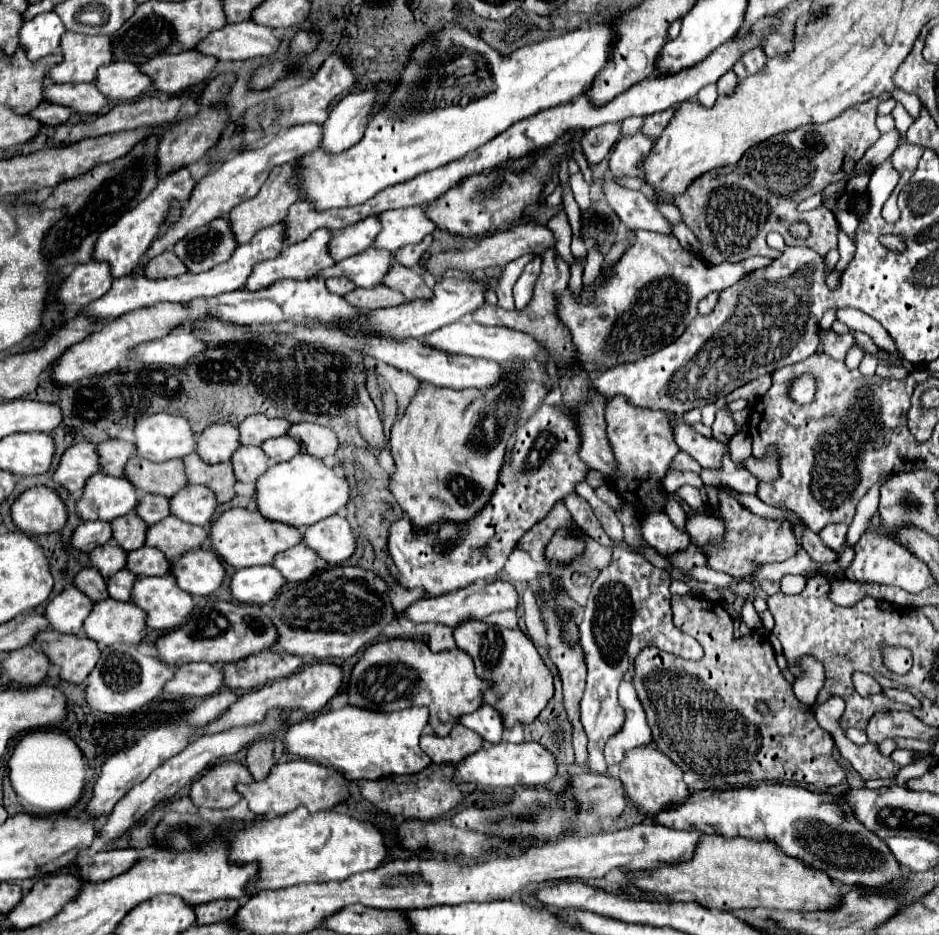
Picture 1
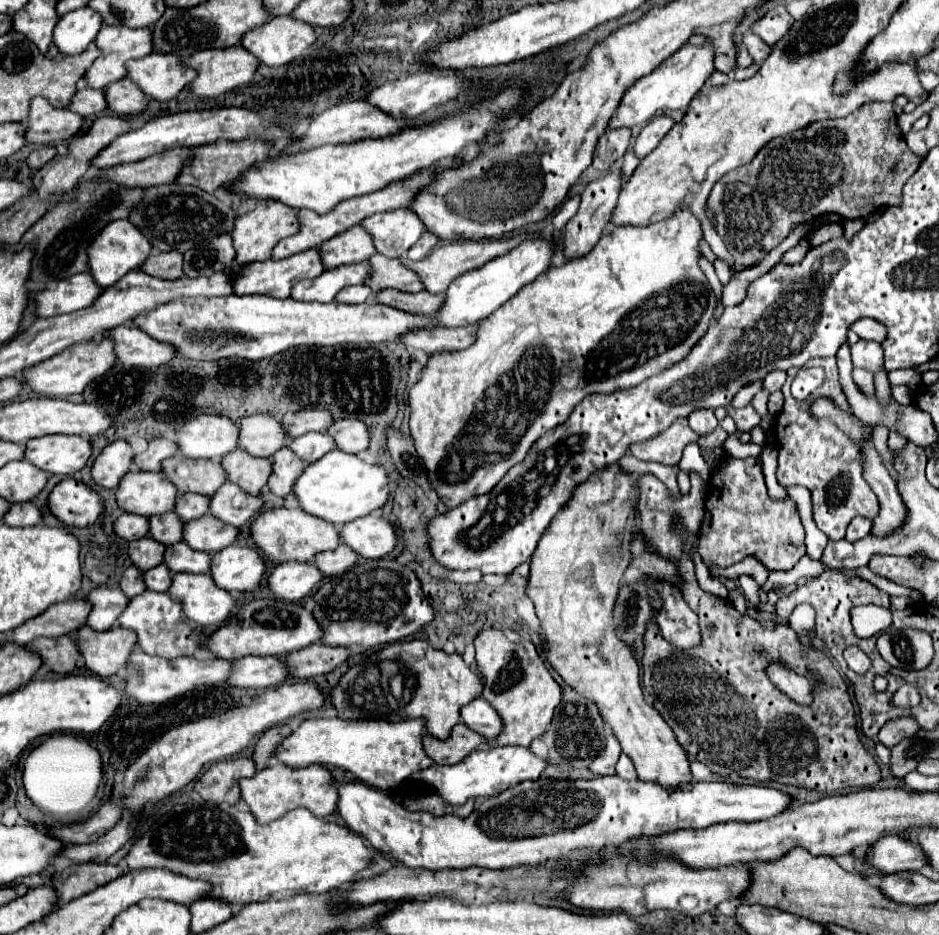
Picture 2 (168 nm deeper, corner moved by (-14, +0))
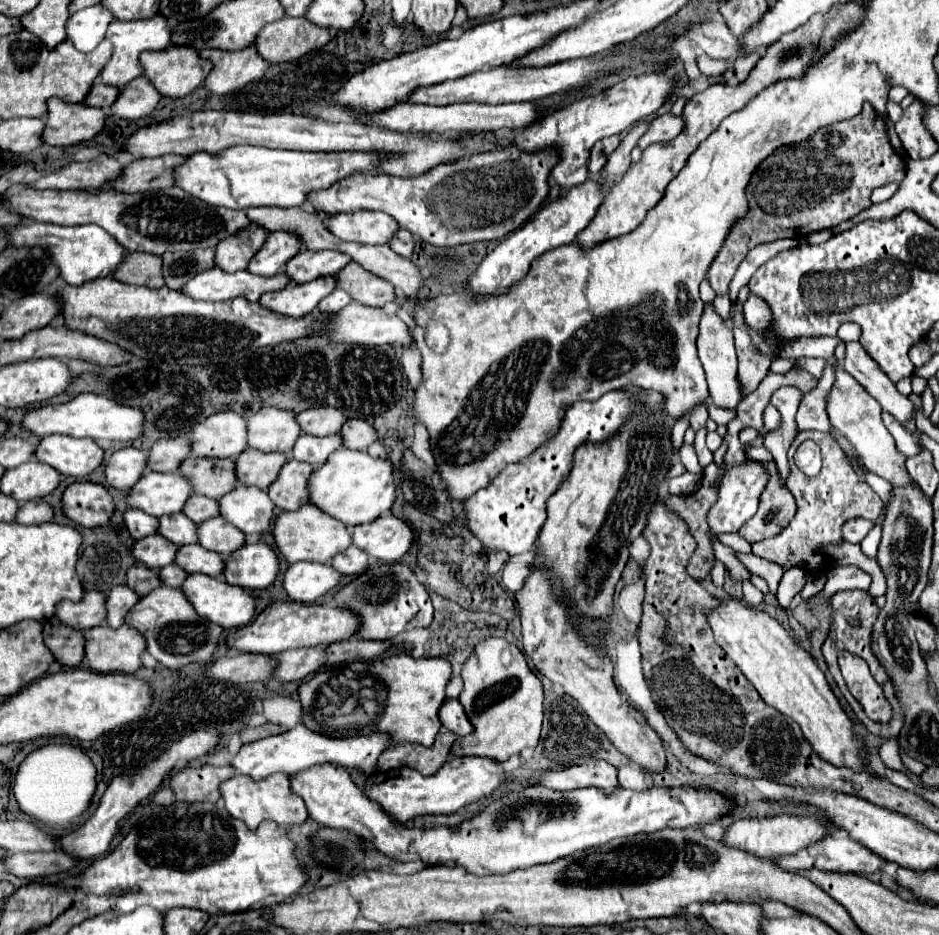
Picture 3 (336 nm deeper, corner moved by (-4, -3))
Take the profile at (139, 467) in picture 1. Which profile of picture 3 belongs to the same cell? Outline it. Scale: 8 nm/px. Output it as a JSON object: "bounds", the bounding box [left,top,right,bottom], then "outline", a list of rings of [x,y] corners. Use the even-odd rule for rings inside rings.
{"bounds":[180,455,236,499],"outline":[[[190,455],[180,463],[180,473],[188,477],[193,493],[220,499],[236,487],[234,463],[230,459],[200,459]]]}

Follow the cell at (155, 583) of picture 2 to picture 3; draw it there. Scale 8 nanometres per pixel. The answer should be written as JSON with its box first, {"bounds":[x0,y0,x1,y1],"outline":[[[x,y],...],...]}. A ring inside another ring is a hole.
{"bounds":[158,565,186,587],"outline":[[[166,565],[164,569],[160,569],[158,577],[160,577],[160,583],[162,583],[162,585],[180,587],[182,581],[186,579],[186,571],[182,571],[178,565]]]}

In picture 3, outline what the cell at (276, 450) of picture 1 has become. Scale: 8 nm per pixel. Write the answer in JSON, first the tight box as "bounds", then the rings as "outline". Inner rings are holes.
{"bounds":[292,435,342,469],"outline":[[[300,435],[294,449],[292,457],[296,461],[310,463],[314,469],[322,467],[324,461],[328,459],[330,453],[342,447],[342,437],[336,435],[326,435],[326,437],[314,437],[314,435]]]}

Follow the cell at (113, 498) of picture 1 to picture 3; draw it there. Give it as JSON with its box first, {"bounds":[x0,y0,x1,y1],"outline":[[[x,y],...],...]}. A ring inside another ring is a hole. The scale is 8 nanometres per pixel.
{"bounds":[126,473,192,517],"outline":[[[148,473],[128,491],[126,503],[152,517],[180,513],[192,495],[190,483],[178,473]]]}

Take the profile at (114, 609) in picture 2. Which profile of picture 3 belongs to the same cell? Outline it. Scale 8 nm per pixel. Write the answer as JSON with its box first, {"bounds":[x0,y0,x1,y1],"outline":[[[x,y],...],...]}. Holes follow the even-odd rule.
{"bounds":[104,585,138,629],"outline":[[[126,585],[112,587],[106,593],[106,619],[104,623],[112,629],[118,629],[124,623],[124,615],[132,609],[132,605],[138,601],[136,593],[128,589]]]}

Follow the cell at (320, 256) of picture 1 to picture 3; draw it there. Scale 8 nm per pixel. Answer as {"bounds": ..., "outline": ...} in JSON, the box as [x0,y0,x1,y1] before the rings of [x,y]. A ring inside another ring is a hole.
{"bounds":[182,267,292,301],"outline":[[[212,267],[190,279],[182,287],[182,291],[192,299],[202,301],[226,301],[232,297],[246,297],[248,301],[258,301],[264,293],[284,289],[290,283],[292,281],[286,273],[278,273],[274,277],[260,277],[248,273],[246,269],[236,273],[224,273],[224,269],[220,267]]]}

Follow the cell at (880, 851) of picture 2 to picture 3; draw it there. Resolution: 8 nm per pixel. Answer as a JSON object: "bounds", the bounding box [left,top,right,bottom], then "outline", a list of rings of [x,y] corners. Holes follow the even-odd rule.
{"bounds":[808,835,884,873],"outline":[[[828,835],[820,843],[808,847],[808,853],[816,857],[816,867],[824,871],[848,871],[848,873],[876,873],[884,867],[884,859],[876,857],[868,847],[852,841],[848,835]]]}

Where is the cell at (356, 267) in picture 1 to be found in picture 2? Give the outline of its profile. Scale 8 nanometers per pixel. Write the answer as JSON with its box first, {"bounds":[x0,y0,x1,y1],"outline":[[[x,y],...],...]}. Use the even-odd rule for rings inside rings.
{"bounds":[290,262,370,302],"outline":[[[368,262],[324,270],[318,278],[296,282],[290,298],[302,300],[302,302],[332,302],[332,298],[342,288],[362,284],[366,276],[370,276],[370,264]]]}

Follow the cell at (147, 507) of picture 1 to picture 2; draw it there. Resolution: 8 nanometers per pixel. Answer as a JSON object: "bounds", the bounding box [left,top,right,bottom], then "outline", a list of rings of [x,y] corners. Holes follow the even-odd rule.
{"bounds":[174,494,210,522],"outline":[[[182,494],[178,498],[178,506],[174,508],[174,512],[184,522],[196,520],[196,518],[208,514],[208,510],[210,510],[210,496],[204,496],[204,494]]]}

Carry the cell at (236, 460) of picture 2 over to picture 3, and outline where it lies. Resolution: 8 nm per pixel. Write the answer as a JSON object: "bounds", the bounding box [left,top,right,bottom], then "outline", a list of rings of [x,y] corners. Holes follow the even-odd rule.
{"bounds":[236,449,286,489],"outline":[[[244,449],[236,459],[236,479],[242,485],[256,485],[258,489],[268,489],[268,485],[278,477],[280,467],[286,457],[280,453],[260,453],[256,449]]]}

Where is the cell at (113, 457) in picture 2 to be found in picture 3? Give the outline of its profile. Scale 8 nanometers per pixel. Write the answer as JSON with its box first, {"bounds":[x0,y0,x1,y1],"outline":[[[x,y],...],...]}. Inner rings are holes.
{"bounds":[104,447,148,491],"outline":[[[136,447],[114,451],[110,461],[104,465],[106,481],[120,491],[128,491],[144,475],[146,457],[148,455]]]}

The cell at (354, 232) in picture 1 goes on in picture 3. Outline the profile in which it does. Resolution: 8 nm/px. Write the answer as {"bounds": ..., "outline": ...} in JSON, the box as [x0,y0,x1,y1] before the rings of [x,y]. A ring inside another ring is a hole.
{"bounds":[286,247,352,283],"outline":[[[302,247],[300,253],[286,263],[286,275],[294,283],[306,283],[306,281],[312,281],[316,277],[336,275],[350,261],[352,259],[346,253],[336,253],[336,249],[312,251],[312,249]]]}

